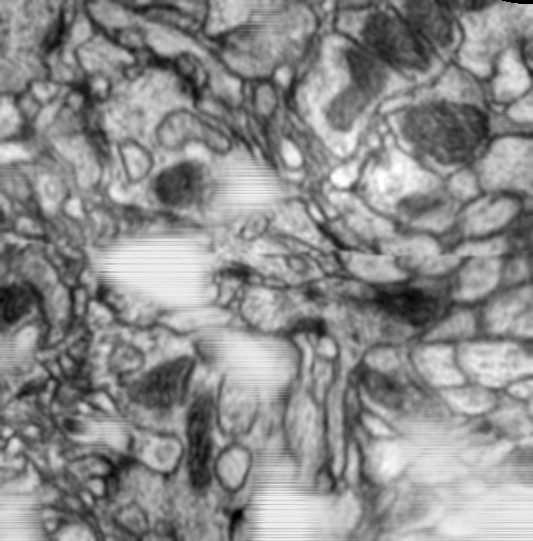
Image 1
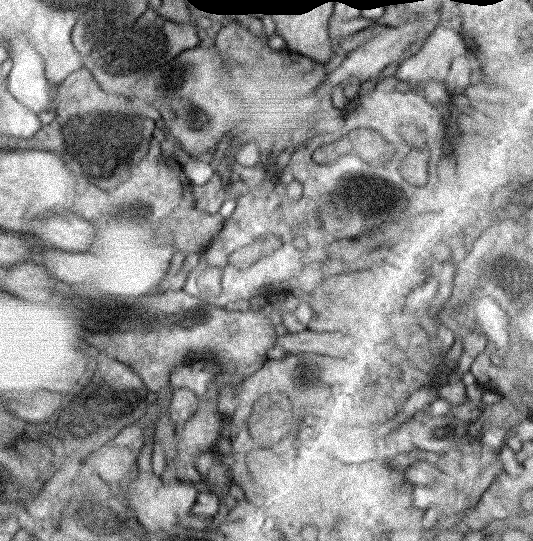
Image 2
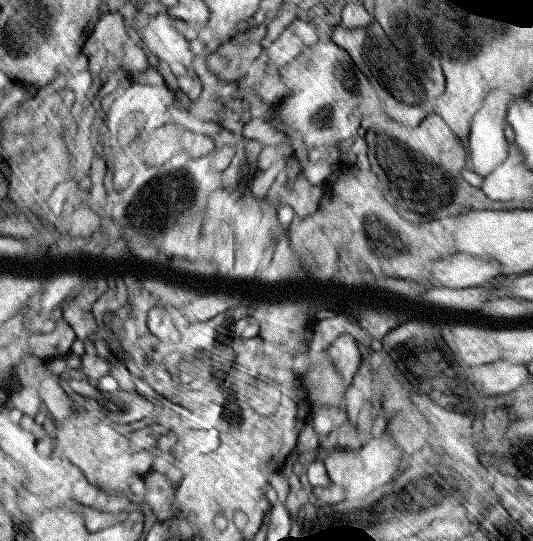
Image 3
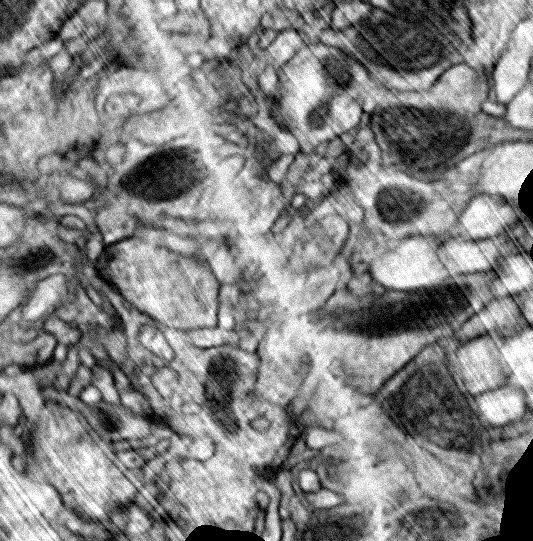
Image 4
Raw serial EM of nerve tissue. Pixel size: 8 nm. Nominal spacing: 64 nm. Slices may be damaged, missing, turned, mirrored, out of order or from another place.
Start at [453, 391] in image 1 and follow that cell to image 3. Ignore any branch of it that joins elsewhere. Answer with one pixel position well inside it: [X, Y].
[502, 377]

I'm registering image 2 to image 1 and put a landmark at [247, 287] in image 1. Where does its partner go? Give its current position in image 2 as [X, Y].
[267, 310]

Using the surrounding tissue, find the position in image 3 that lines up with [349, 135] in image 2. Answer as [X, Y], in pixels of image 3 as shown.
[183, 129]

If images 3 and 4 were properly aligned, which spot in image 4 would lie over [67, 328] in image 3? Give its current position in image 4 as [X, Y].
[49, 337]

